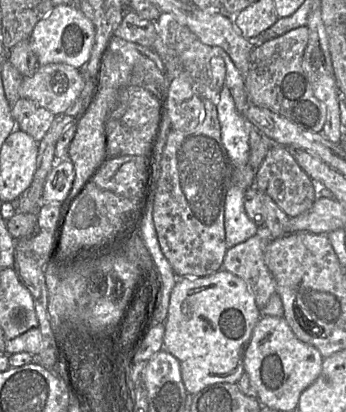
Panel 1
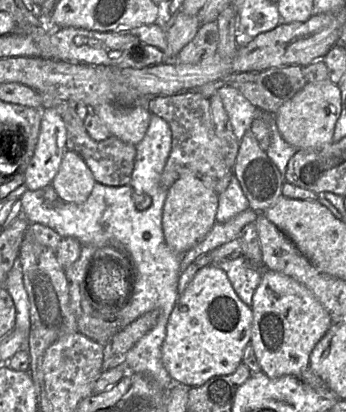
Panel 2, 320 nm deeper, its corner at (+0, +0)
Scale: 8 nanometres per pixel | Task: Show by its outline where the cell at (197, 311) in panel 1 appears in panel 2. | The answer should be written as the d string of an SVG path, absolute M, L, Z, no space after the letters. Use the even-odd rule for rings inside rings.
M209 264L194 275L170 314L166 336L162 344L162 362L172 378L172 386L184 384L190 387L203 385L215 376L229 375L242 363L245 347L250 343L253 312L235 292L226 272L217 264Z

